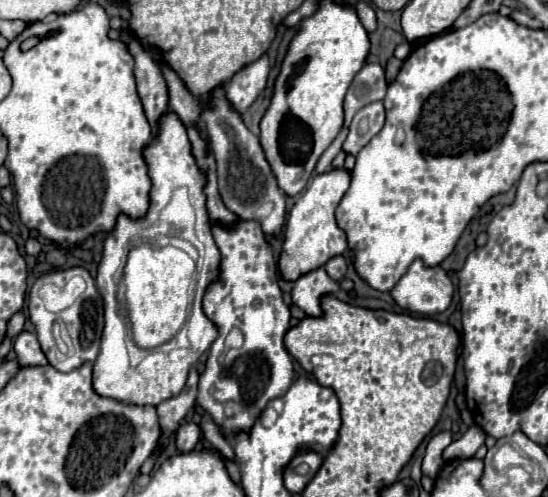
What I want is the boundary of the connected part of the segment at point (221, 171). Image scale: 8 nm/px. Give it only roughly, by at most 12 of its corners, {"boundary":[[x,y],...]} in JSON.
{"boundary":[[223,88],[203,106],[219,194],[277,234],[285,194]]}

